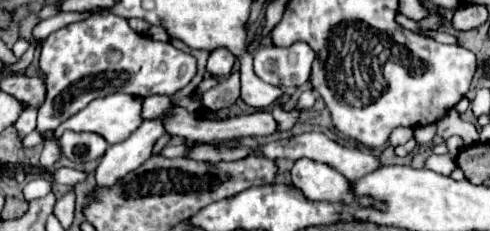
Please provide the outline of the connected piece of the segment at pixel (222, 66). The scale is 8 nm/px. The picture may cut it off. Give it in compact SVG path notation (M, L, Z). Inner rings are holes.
M216 48L210 52L208 62L206 62L206 72L210 72L212 76L228 76L232 66L236 62L236 56L226 50L226 48Z

